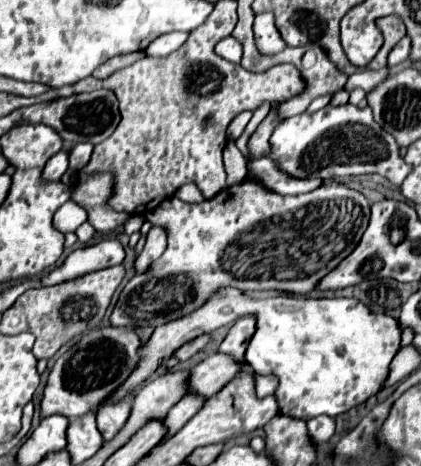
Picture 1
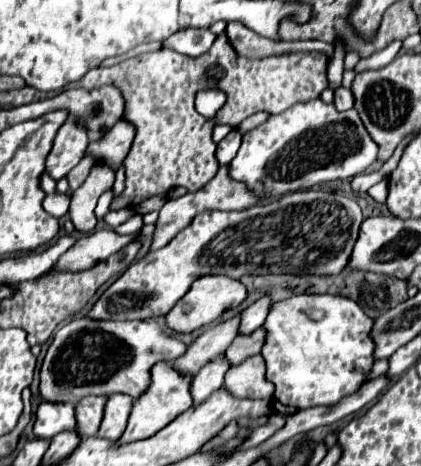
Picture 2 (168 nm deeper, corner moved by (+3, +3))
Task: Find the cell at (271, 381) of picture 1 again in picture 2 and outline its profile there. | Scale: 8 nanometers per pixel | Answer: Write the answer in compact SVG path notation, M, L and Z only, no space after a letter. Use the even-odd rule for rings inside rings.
M261 355L249 357L243 365L231 367L225 375L225 387L235 397L249 399L271 399L275 385L265 379L265 361Z

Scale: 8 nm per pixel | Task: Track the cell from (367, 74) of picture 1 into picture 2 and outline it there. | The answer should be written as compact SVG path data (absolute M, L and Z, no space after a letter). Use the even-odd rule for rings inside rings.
M393 41L391 45L387 45L383 51L371 55L369 59L361 59L357 65L355 65L355 73L363 73L367 69L381 69L385 65L389 65L401 51L401 43L399 41Z

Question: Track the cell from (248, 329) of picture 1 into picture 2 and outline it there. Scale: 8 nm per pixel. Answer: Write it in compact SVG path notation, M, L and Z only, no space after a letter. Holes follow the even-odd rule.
M261 297L259 301L255 301L253 305L249 305L247 309L241 311L241 323L239 323L239 335L249 335L255 329L259 329L269 313L271 307L271 299L269 297Z

